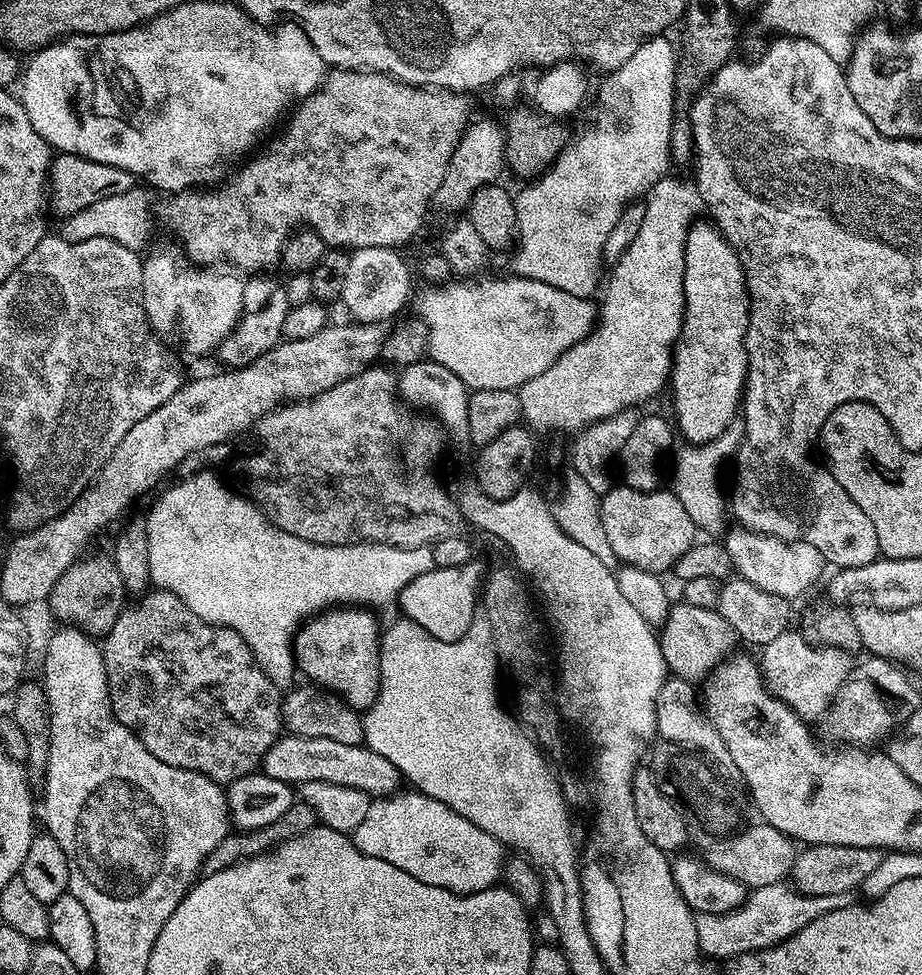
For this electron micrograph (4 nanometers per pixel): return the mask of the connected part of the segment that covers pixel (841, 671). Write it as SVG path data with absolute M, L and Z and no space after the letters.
M795 630L778 634L774 642L763 645L764 657L759 657L758 663L768 691L805 721L812 722L815 716L823 717L832 707L840 687L849 680L853 671L853 657L838 648L813 646L801 633L800 636Z

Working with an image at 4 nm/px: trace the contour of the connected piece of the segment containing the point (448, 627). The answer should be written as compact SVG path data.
M433 566L429 572L414 578L414 582L410 582L403 588L398 597L398 604L404 608L421 608L424 611L423 623L428 626L436 624L436 628L434 627L436 639L452 644L458 638L462 638L462 634L466 634L478 610L478 584L476 588L476 576L472 571L471 567L438 568Z

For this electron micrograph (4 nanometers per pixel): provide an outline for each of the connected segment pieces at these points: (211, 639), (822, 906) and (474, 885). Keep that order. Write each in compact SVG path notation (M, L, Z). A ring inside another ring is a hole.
M148 590L139 597L140 604L133 608L125 607L120 613L120 617L114 622L114 626L103 637L102 651L104 653L104 669L108 679L108 697L112 703L112 713L126 726L129 730L140 739L142 746L154 754L162 762L166 762L175 768L181 768L187 772L197 772L205 775L206 778L221 786L227 786L233 780L249 776L252 772L261 767L265 754L274 746L274 742L279 740L282 735L282 704L272 691L274 685L264 671L260 669L252 651L246 646L246 642L238 633L223 628L217 624L208 624L205 620L198 618L182 602L180 598L172 592L163 590Z
M784 882L754 888L739 908L733 908L726 914L699 913L700 951L708 958L716 958L712 956L735 958L743 956L745 952L759 952L762 948L773 948L774 945L789 940L811 920L816 920L825 912L832 912L836 908L847 908L849 904L847 895L805 896Z
M419 790L404 791L373 799L370 810L366 810L366 819L350 834L352 843L362 854L390 862L390 866L406 870L418 882L459 892L462 896L491 888L501 879L506 855L497 837Z

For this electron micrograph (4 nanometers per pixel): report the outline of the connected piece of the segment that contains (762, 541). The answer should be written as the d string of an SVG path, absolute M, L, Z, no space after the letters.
M743 526L736 529L726 539L728 557L732 559L732 567L739 579L754 582L762 590L770 590L770 594L778 594L785 598L793 598L804 592L812 584L812 579L820 572L822 558L818 550L792 544L789 540L779 540L773 536L762 536L748 531Z

